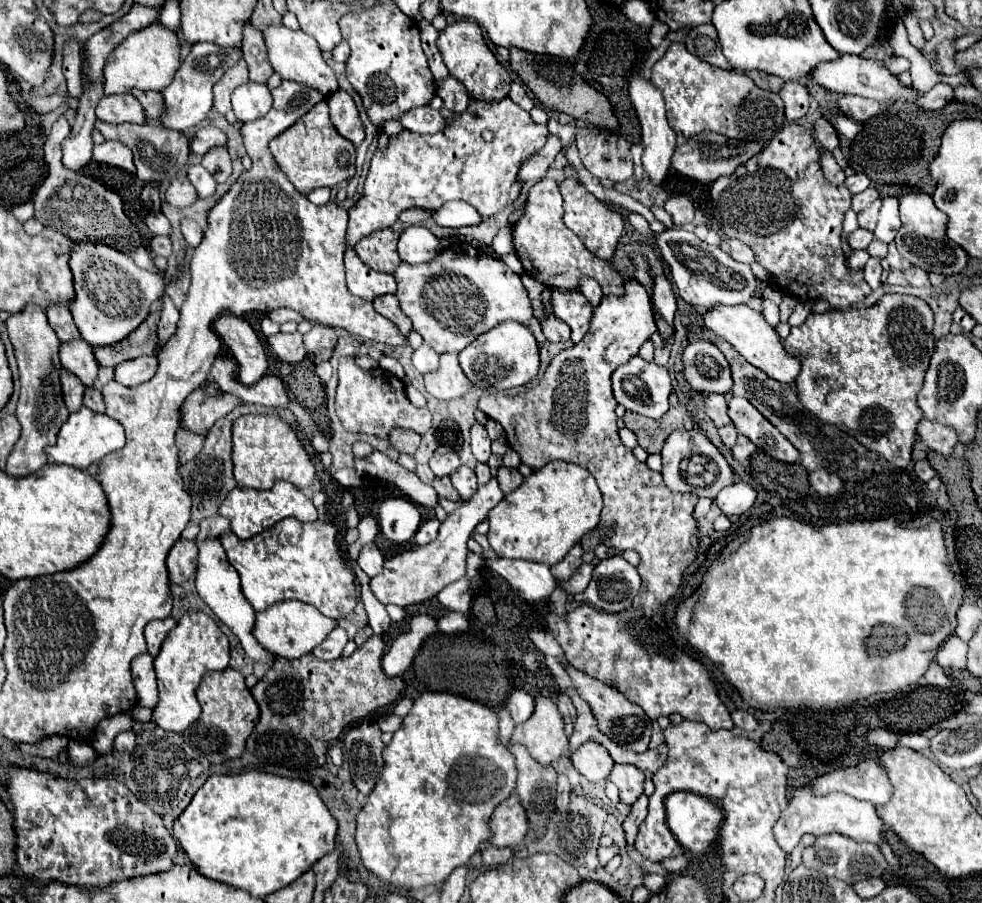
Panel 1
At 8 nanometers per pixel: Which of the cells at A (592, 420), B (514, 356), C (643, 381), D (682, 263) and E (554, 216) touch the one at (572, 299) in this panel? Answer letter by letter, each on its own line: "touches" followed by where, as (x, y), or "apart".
A: touches (588, 329)
B: apart
C: apart
D: apart
E: touches (563, 290)

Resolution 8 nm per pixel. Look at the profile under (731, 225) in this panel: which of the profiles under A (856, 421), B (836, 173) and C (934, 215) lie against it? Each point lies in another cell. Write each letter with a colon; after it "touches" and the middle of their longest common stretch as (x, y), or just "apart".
A: touches (842, 308)
B: touches (823, 172)
C: apart

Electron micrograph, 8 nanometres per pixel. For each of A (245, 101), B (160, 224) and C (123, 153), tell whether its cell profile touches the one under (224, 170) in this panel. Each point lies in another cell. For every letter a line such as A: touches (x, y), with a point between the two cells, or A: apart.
A: apart
B: apart
C: apart

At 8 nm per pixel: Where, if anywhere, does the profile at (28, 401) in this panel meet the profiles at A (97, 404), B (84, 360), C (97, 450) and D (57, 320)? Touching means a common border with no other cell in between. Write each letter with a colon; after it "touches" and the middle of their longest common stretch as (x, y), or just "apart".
A: apart
B: touches (58, 356)
C: touches (56, 438)
D: touches (51, 327)

